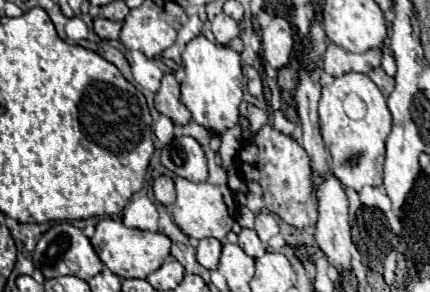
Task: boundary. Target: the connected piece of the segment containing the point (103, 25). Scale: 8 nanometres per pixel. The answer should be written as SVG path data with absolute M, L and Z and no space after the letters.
M97 17L93 25L95 25L95 33L97 33L101 39L119 39L123 21L111 21L111 19L101 19L101 17Z

